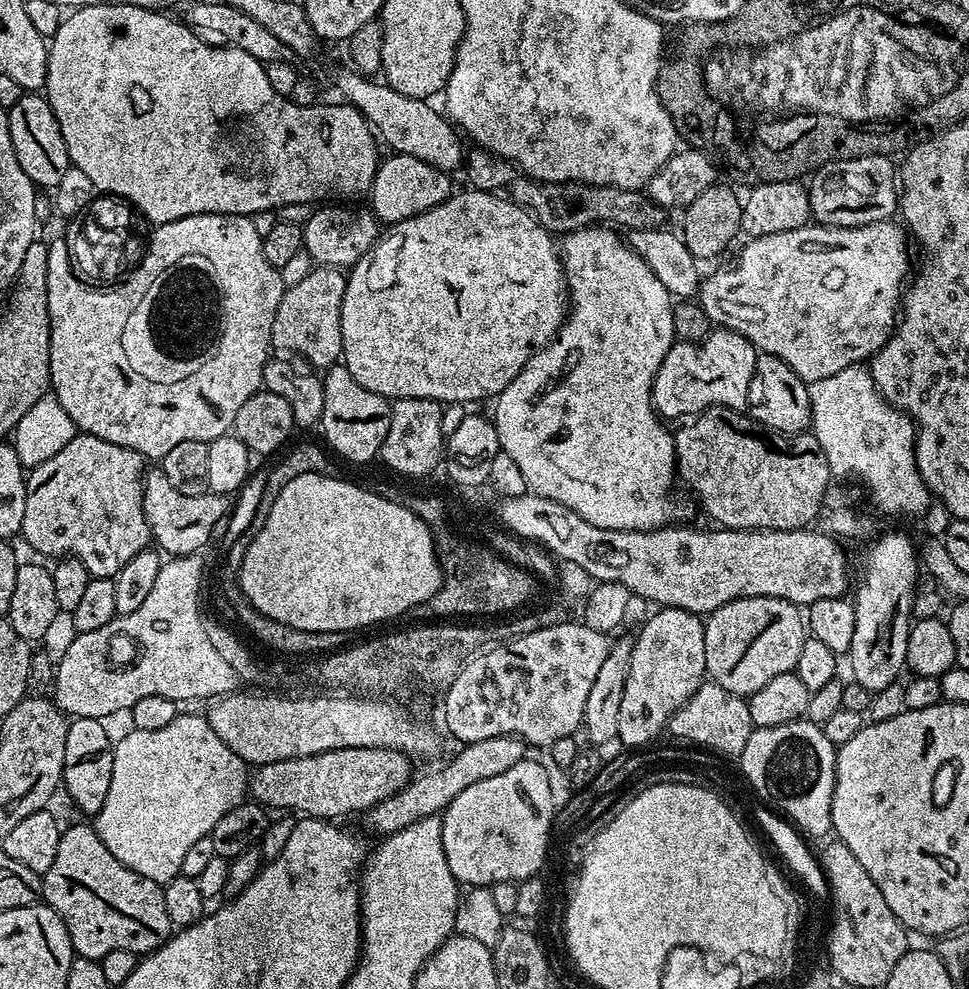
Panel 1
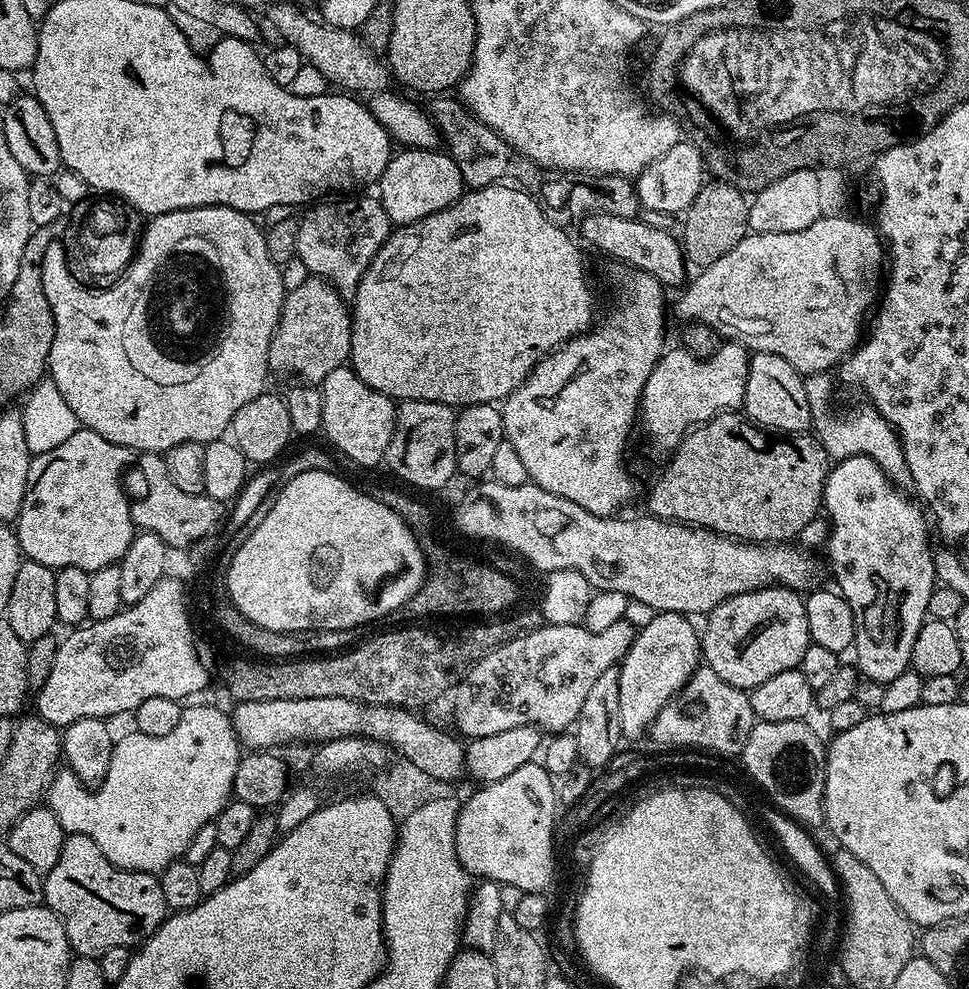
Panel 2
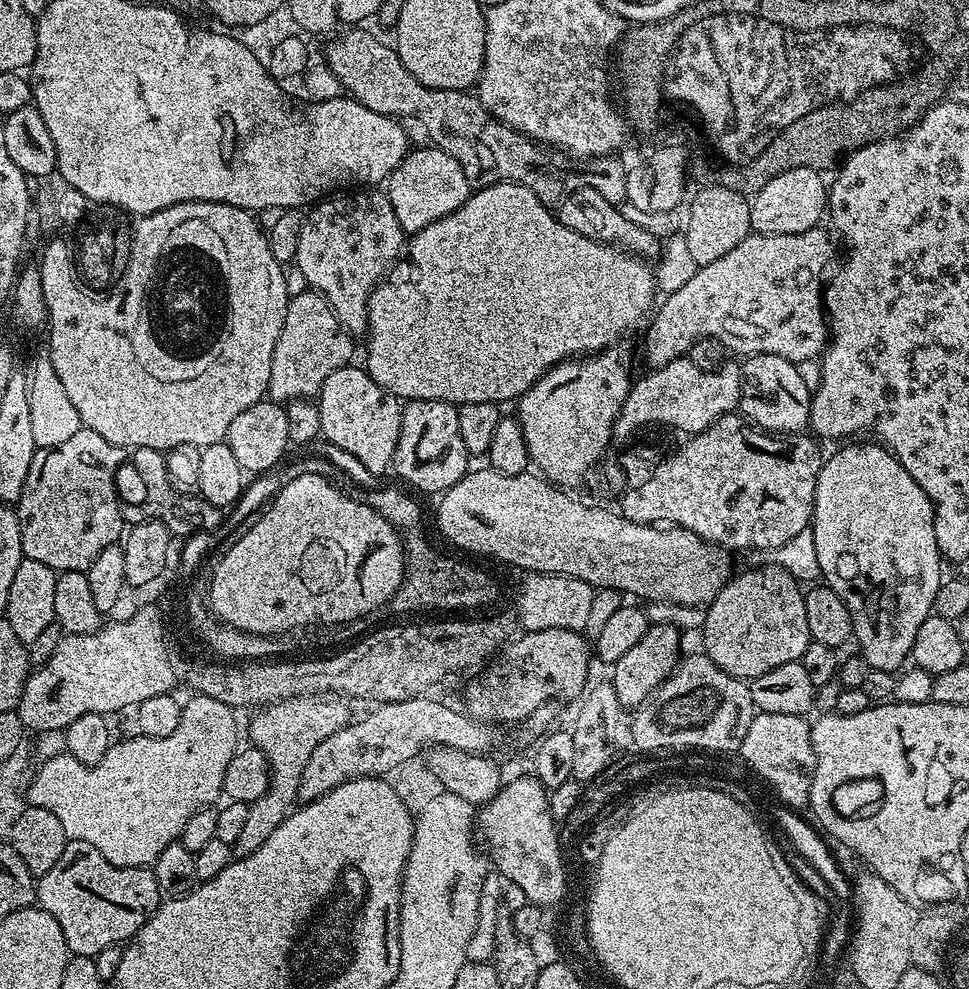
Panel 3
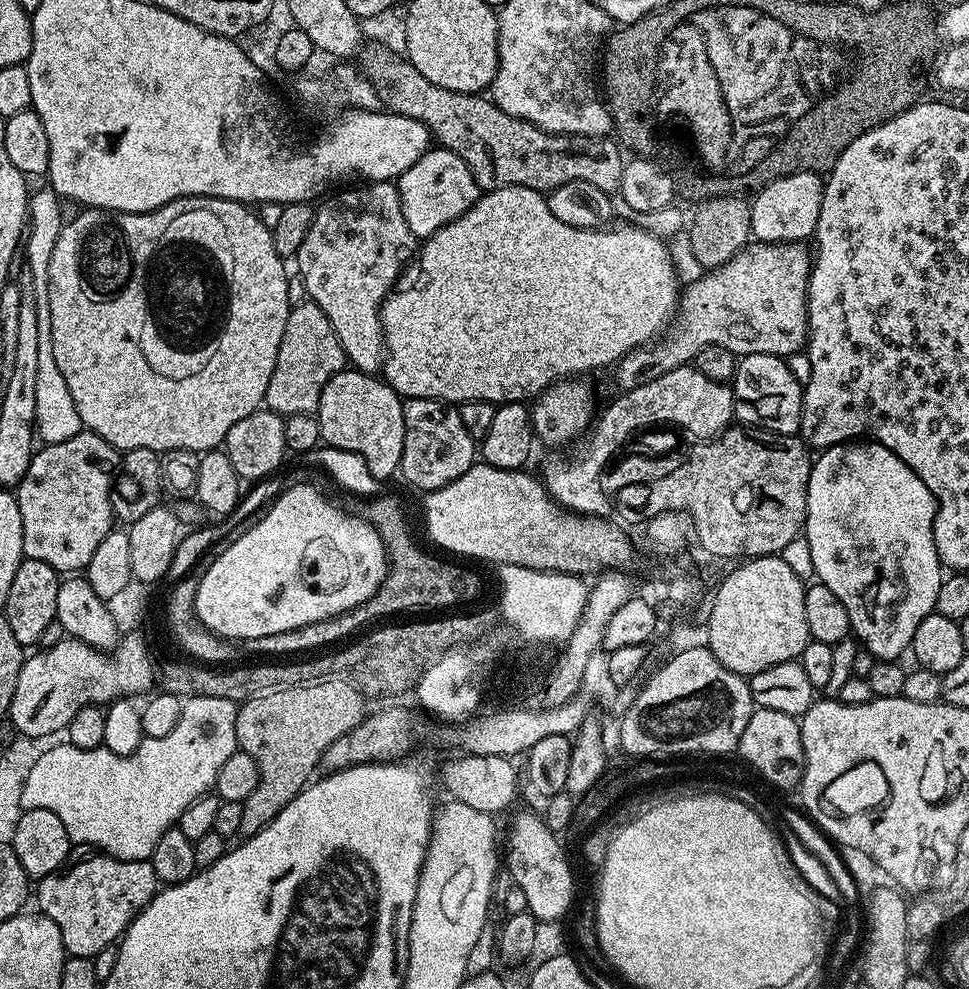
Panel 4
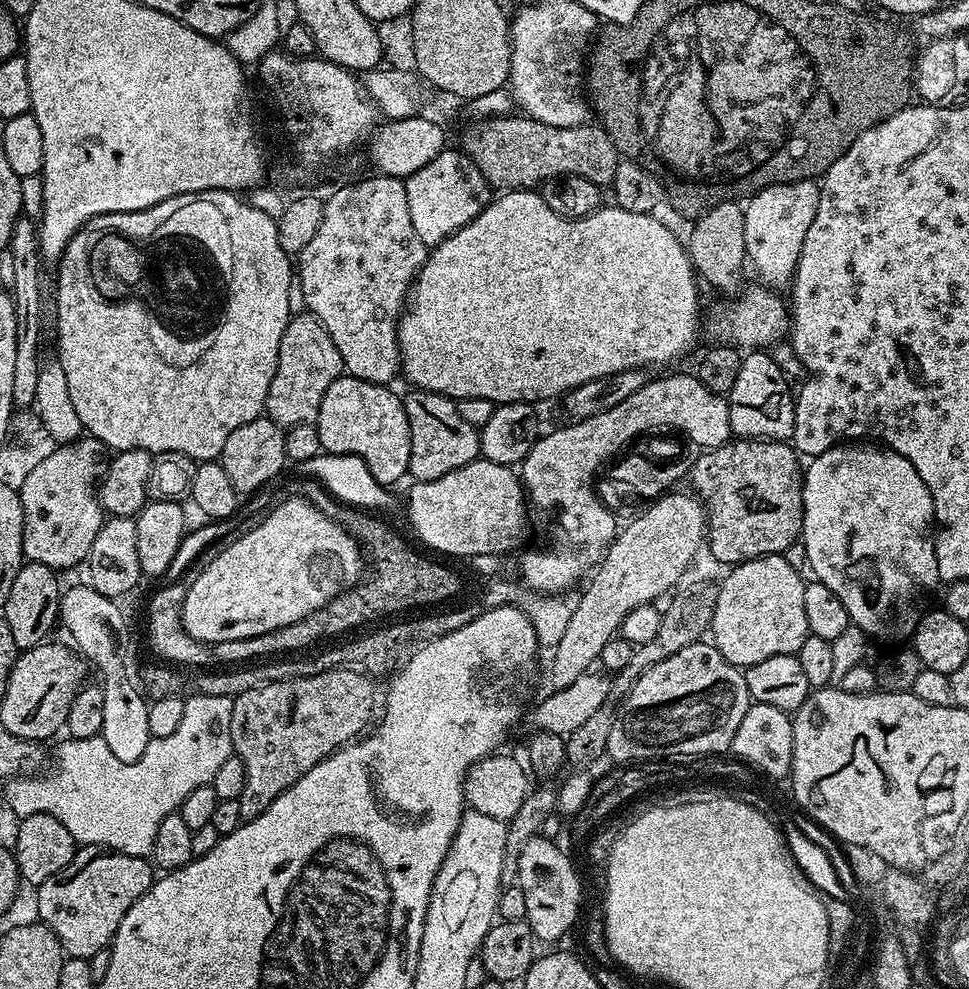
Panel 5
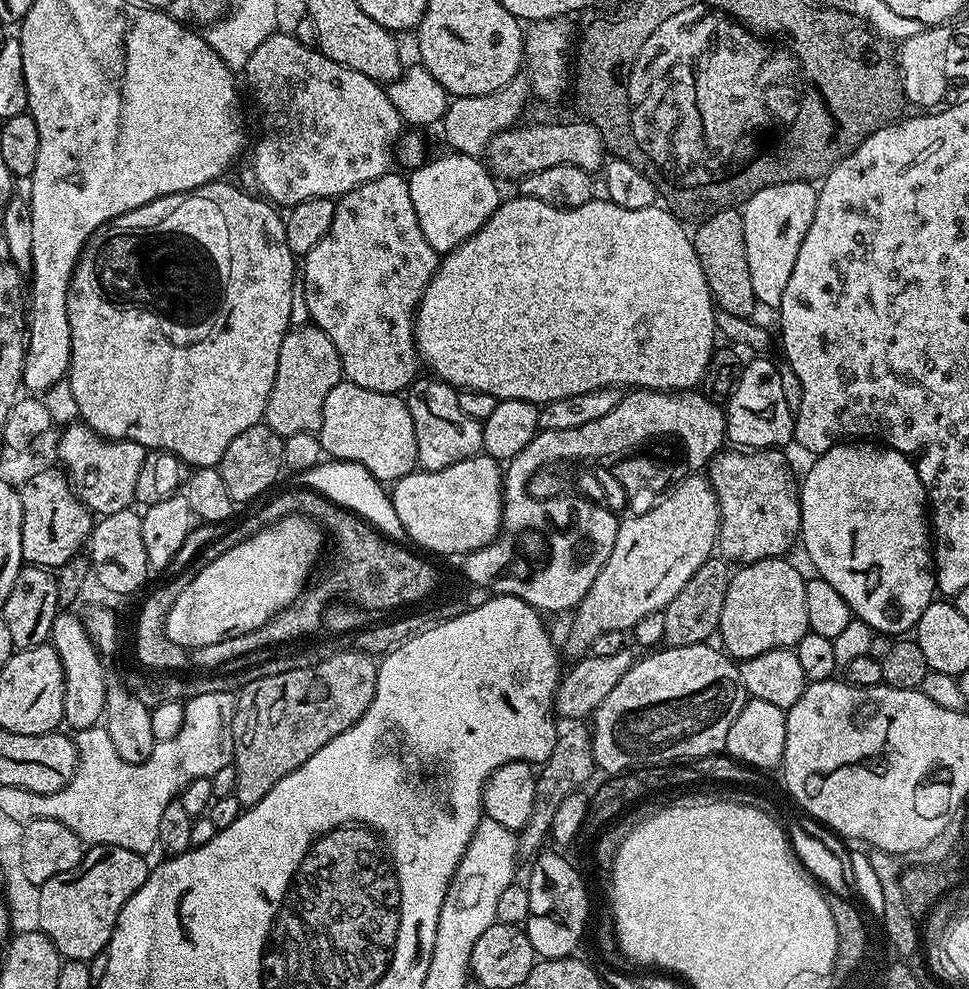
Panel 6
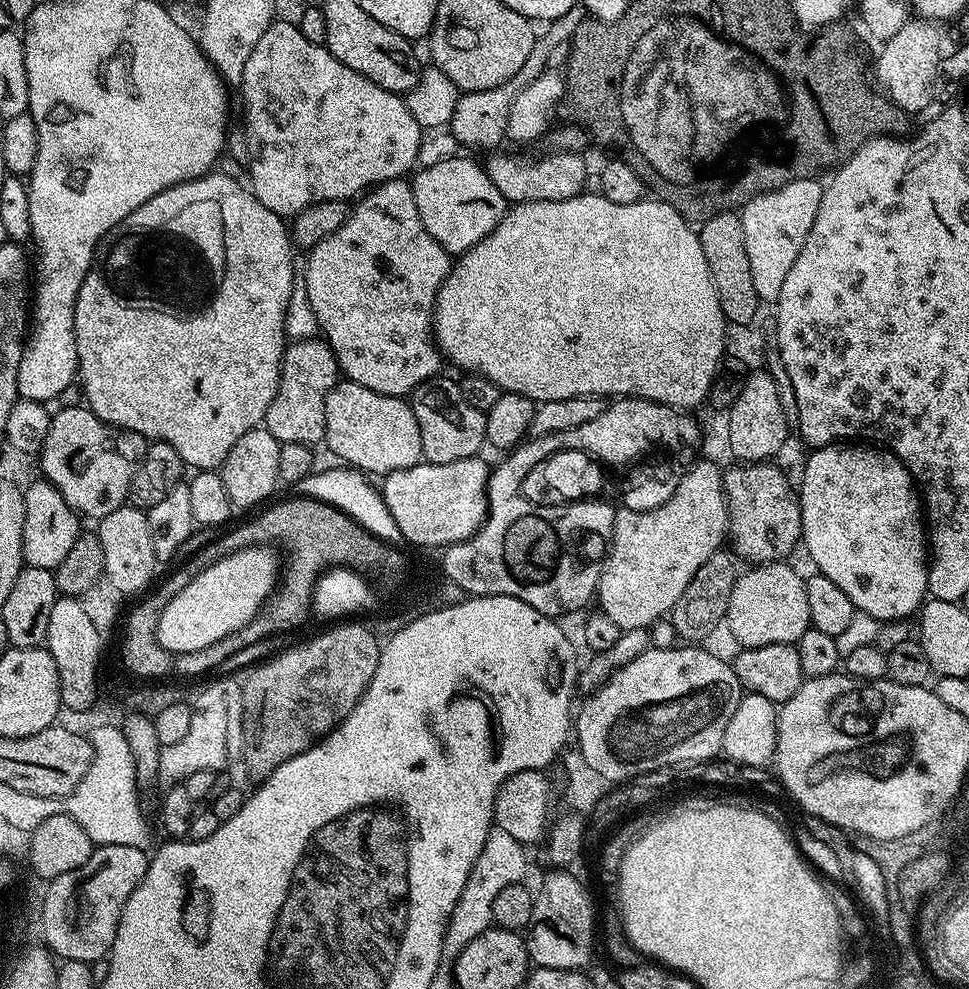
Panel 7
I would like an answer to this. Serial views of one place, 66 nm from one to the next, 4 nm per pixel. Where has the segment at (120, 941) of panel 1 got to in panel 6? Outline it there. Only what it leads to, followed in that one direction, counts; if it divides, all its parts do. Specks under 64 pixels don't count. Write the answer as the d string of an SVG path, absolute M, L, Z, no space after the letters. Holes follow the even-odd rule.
M98 844L85 851L74 870L54 874L54 878L39 885L39 931L54 942L64 960L92 962L96 955L99 957L107 949L122 906L126 906L134 890L146 882L150 864L144 860L147 859L134 850Z

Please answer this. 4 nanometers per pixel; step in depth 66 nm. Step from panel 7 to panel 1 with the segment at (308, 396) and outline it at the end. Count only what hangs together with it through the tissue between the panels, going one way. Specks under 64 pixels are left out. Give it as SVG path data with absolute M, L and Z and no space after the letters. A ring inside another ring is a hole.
M312 266L301 280L291 281L274 313L272 348L285 348L285 353L307 360L317 370L333 367L342 356L342 298L347 285L341 269L323 266Z

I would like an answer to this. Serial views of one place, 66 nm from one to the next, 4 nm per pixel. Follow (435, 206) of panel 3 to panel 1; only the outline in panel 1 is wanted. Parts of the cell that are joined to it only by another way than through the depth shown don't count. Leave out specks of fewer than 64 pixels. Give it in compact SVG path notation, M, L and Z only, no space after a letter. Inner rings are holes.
M389 155L389 160L381 159L376 166L374 182L370 193L370 207L381 225L391 226L406 218L414 218L453 195L452 176L435 168L430 162L413 156Z

